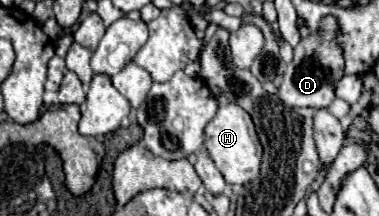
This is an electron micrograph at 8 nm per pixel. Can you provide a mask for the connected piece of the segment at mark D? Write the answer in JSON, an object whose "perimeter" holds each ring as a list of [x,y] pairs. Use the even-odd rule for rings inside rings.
{"perimeter":[[[334,17],[322,21],[322,29],[314,35],[302,37],[294,47],[292,69],[286,69],[278,97],[286,107],[328,107],[334,101],[334,83],[344,75],[344,57],[336,43],[338,23]]]}

